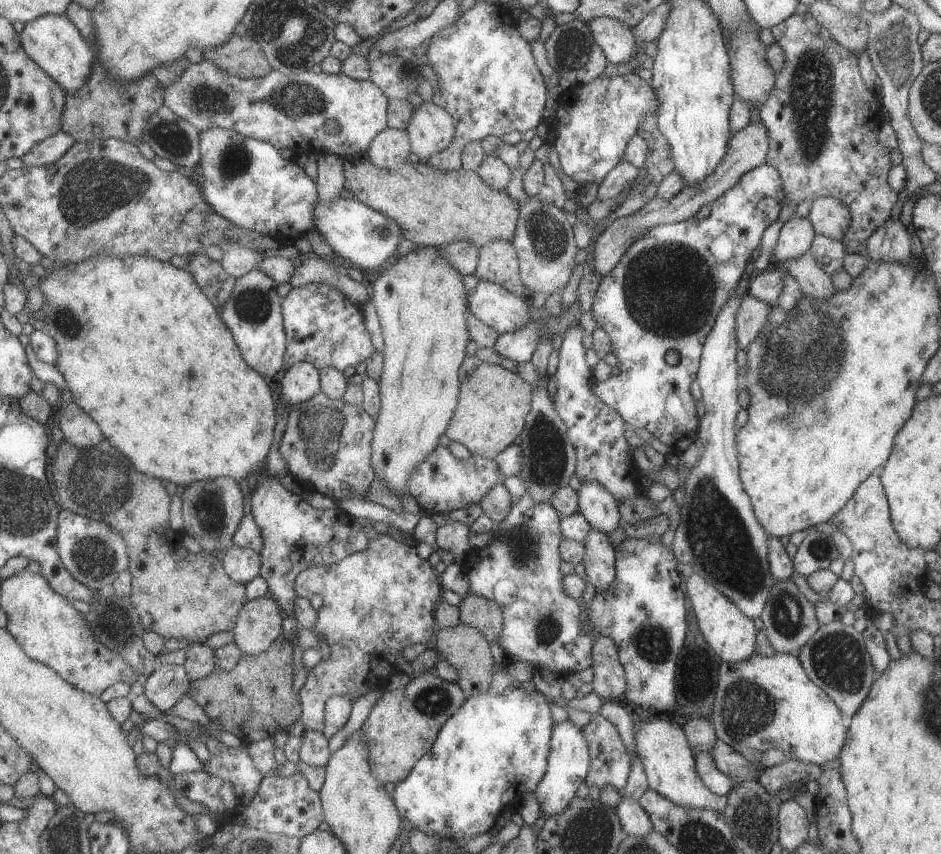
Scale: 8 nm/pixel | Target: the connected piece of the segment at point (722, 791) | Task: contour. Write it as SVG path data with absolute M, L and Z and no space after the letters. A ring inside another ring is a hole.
M693 752L695 770L701 782L717 796L726 796L735 783L731 777L725 776L713 762L710 752Z

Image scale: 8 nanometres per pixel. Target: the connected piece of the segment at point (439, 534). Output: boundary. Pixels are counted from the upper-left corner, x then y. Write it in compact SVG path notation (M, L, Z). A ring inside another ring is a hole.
M447 520L443 526L436 528L435 548L451 552L454 562L461 564L472 549L468 539L469 533L470 529L462 523Z

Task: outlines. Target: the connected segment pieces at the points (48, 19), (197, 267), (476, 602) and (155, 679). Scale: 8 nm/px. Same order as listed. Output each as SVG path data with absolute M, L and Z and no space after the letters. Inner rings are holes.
M67 13L44 14L33 22L27 23L21 36L29 56L69 94L83 88L83 85L91 78L96 59L93 44L83 36Z
M203 252L191 256L194 258L191 258L187 266L188 272L194 276L197 284L206 293L214 307L221 310L232 291L236 278L229 276L219 262L209 259Z
M469 593L458 606L461 623L475 627L490 643L502 632L502 608L495 601Z
M165 664L143 679L146 698L160 712L173 708L183 695L188 694L189 680L183 665Z

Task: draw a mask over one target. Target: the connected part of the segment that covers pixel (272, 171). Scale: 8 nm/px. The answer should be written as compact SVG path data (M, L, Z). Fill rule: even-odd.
M220 128L198 134L201 168L200 190L213 212L235 226L256 230L279 243L291 243L313 228L313 207L318 201L310 174L284 160L269 143Z

